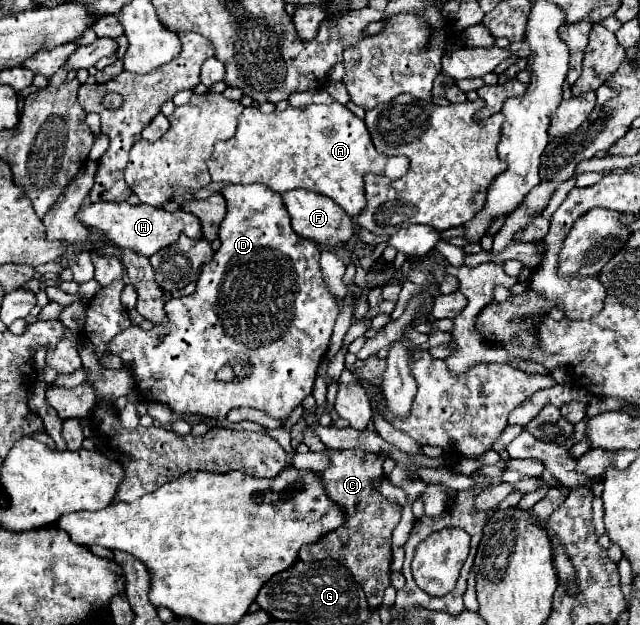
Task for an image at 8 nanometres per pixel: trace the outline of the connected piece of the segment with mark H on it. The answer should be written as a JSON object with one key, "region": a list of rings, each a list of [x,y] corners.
{"region":[[[99,201],[99,203],[91,203],[91,205],[83,207],[77,213],[77,219],[83,225],[87,225],[89,229],[101,231],[119,249],[131,249],[131,251],[145,255],[145,257],[151,257],[161,247],[175,243],[181,233],[185,233],[187,237],[193,237],[193,239],[201,237],[201,225],[199,225],[199,219],[195,219],[195,215],[185,213],[185,211],[169,213],[169,211],[163,211],[159,207],[151,207],[151,205],[143,205],[143,203],[131,205],[131,203]]]}

